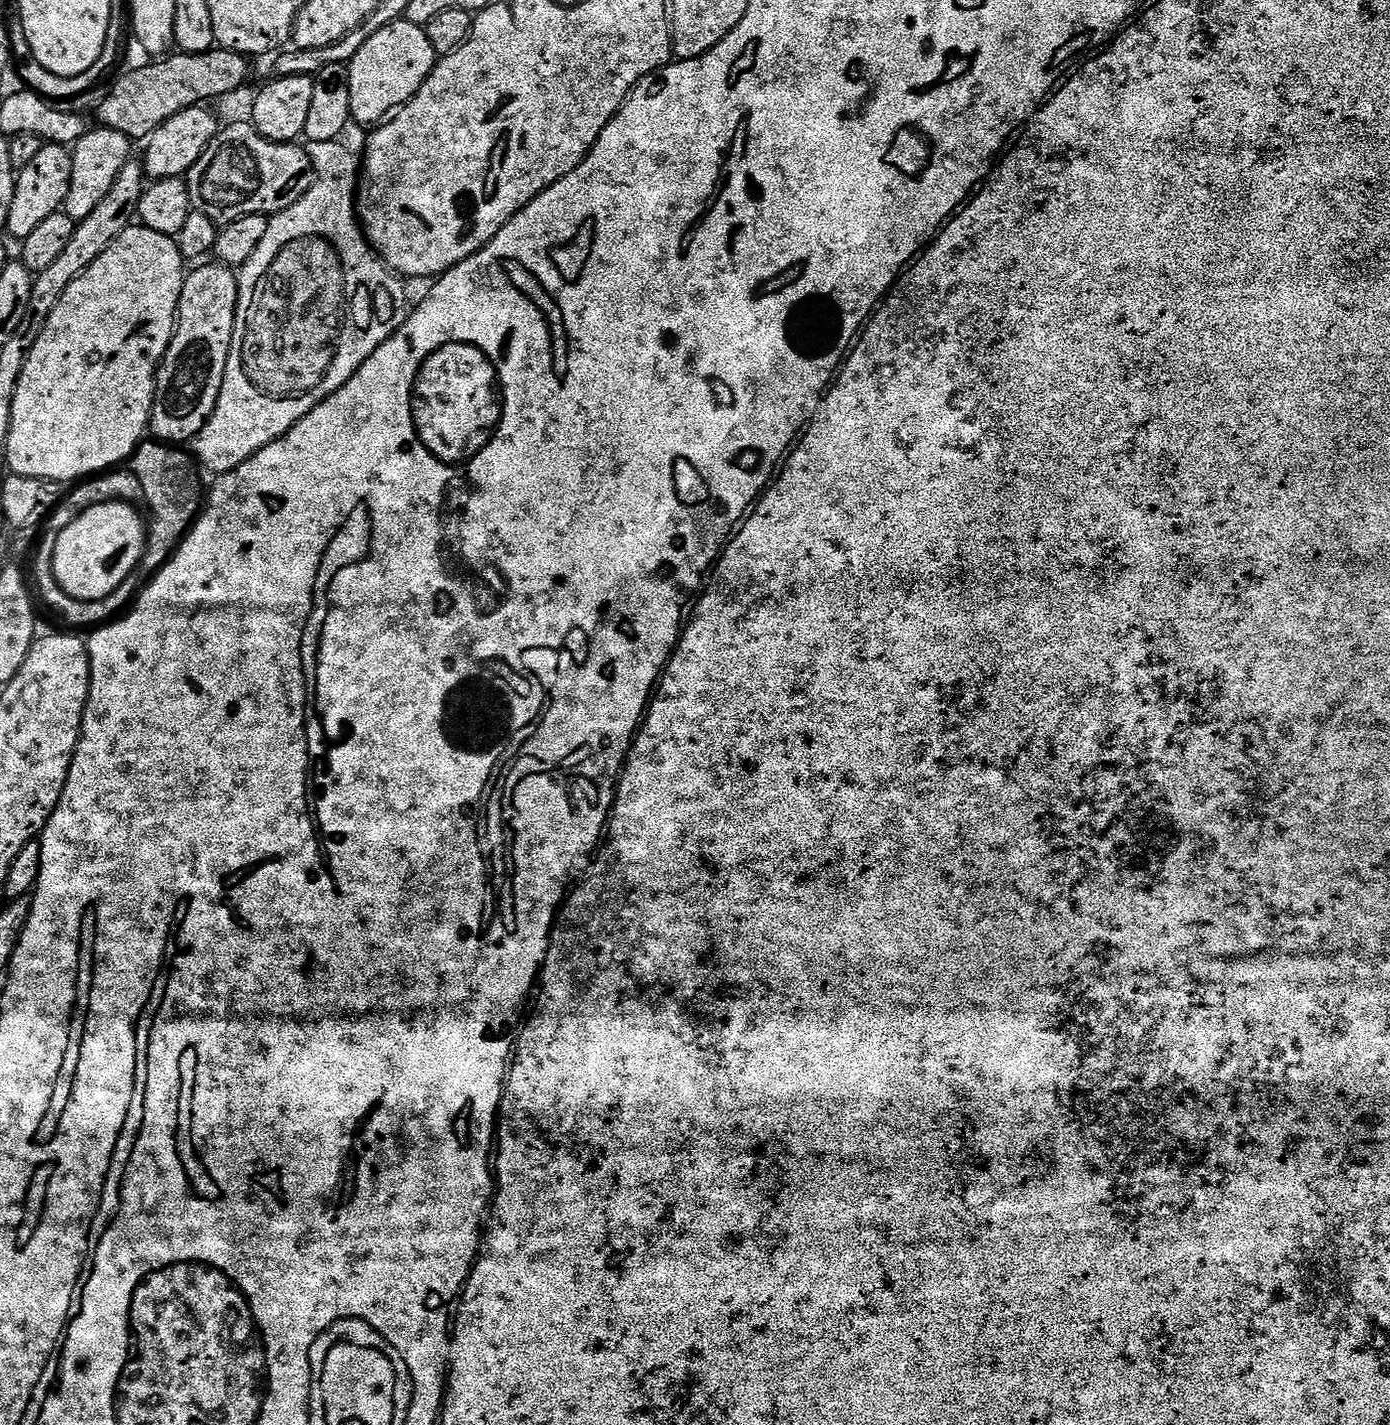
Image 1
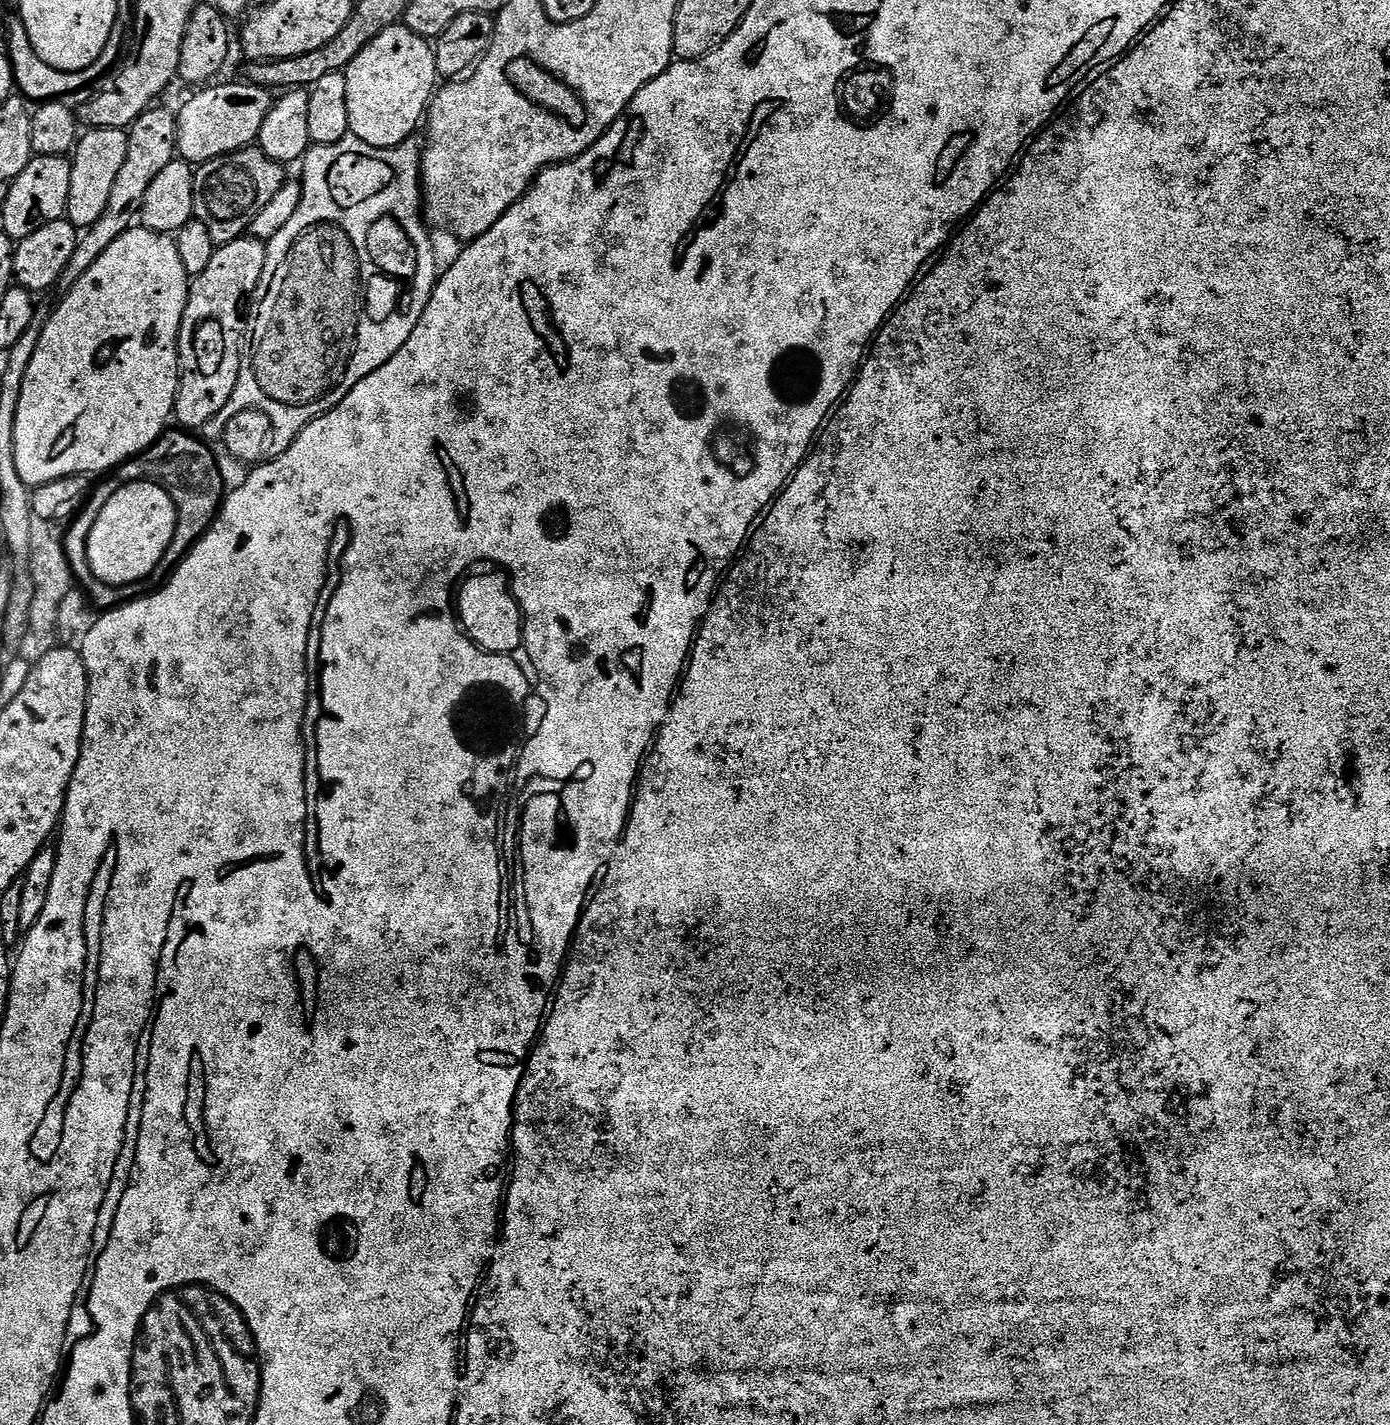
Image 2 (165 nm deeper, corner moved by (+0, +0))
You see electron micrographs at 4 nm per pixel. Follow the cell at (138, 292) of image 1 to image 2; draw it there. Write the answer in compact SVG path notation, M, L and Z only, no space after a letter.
M134 226L118 242L110 242L106 254L78 278L73 288L63 293L64 301L55 309L51 309L46 326L42 330L42 338L38 338L38 350L34 350L34 358L30 358L30 366L26 369L26 378L22 378L22 394L18 398L18 414L14 422L14 466L18 466L18 474L22 474L22 482L29 486L45 484L60 480L64 476L82 476L92 472L104 472L107 468L116 468L139 456L156 440L159 440L169 427L176 411L176 395L180 385L180 323L186 310L190 277L182 266L182 258L178 258L178 246L171 235L163 232L152 232L143 226Z

